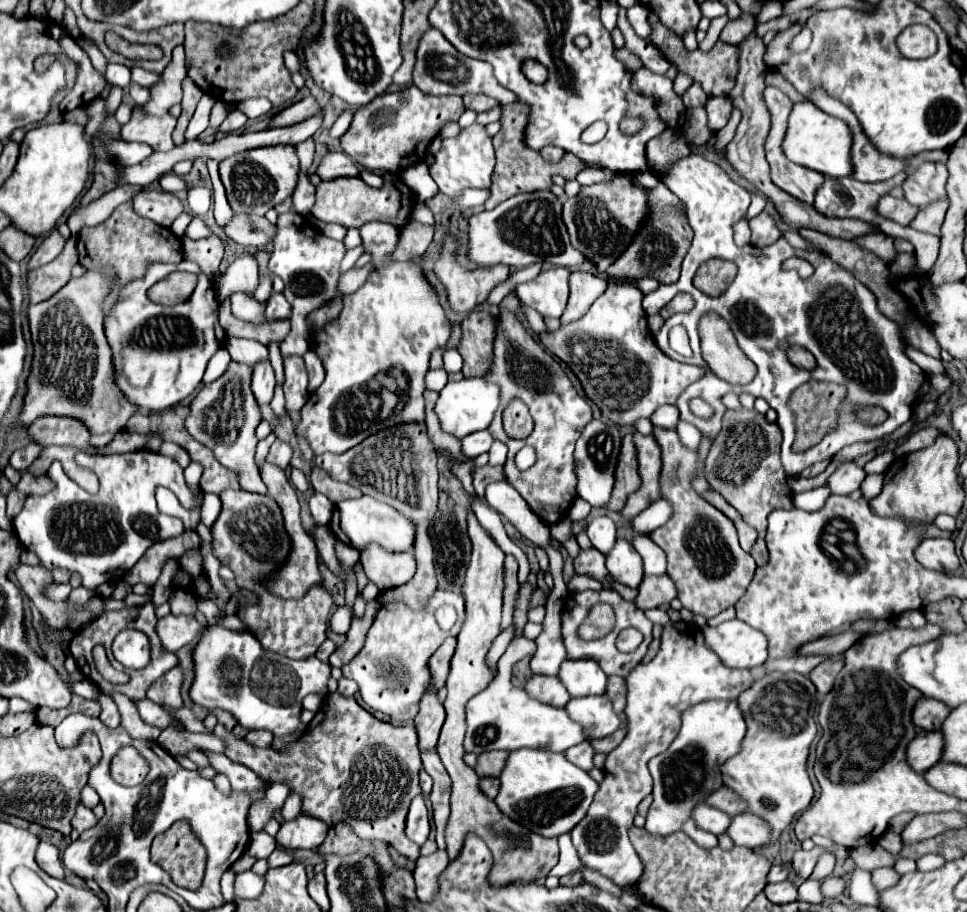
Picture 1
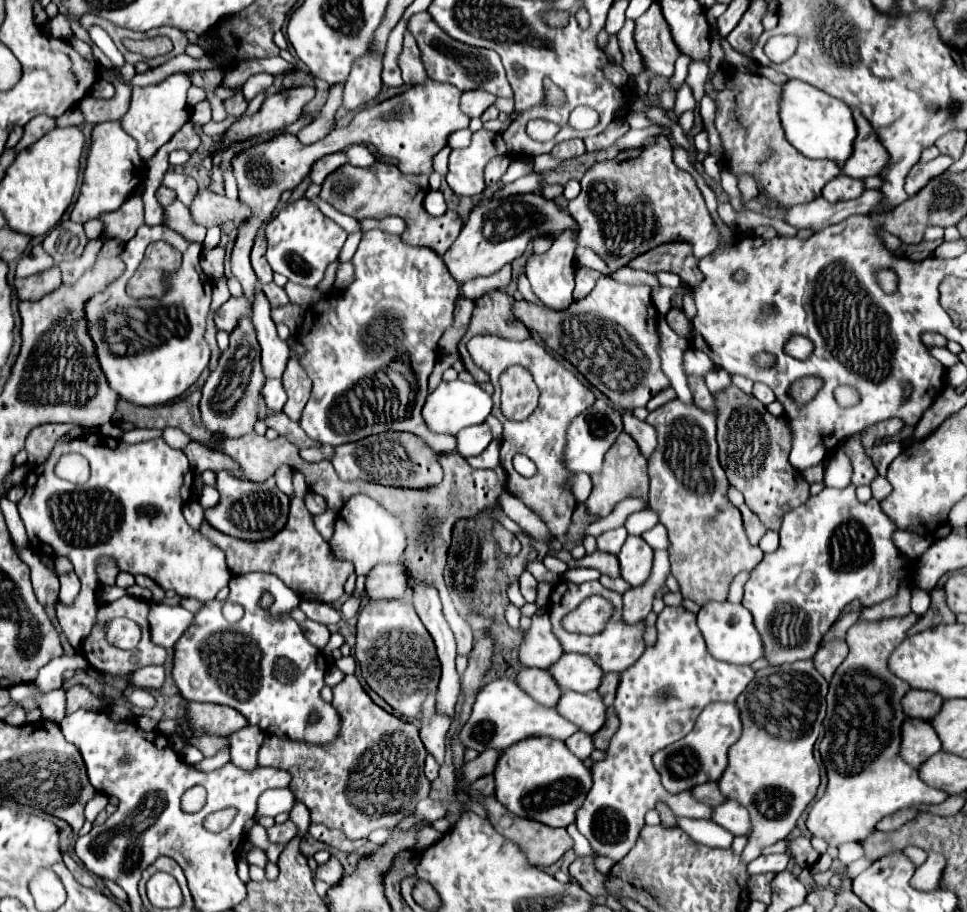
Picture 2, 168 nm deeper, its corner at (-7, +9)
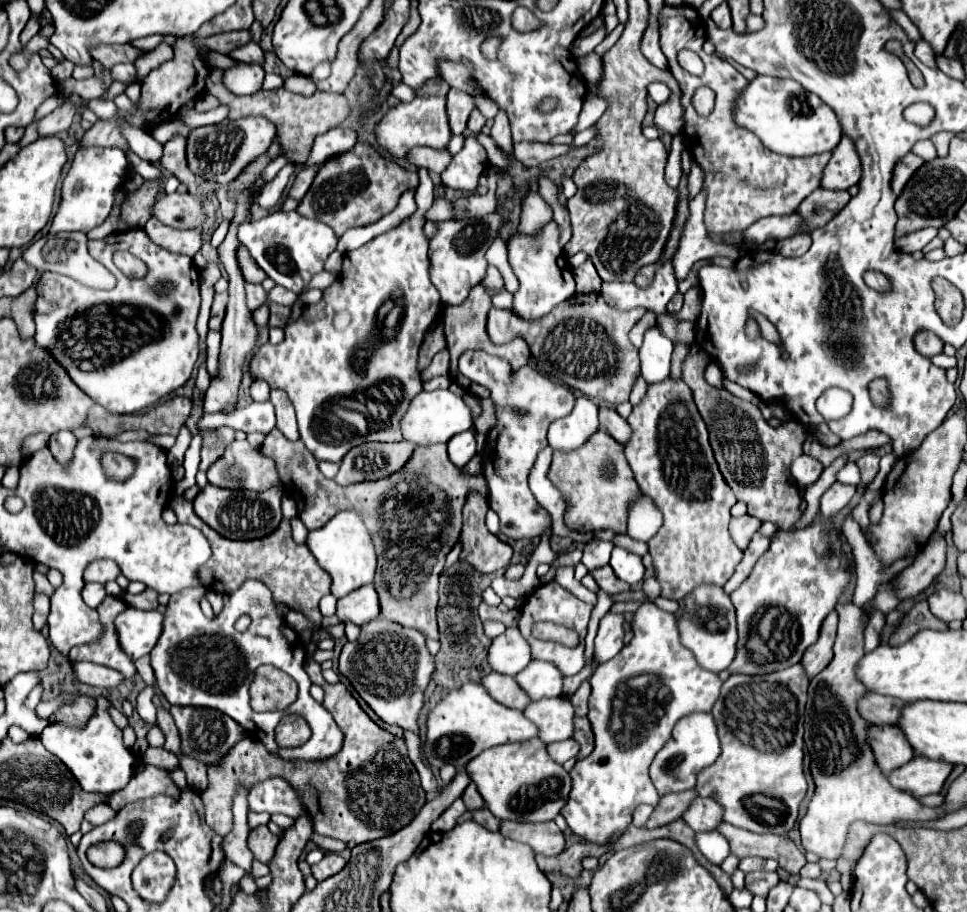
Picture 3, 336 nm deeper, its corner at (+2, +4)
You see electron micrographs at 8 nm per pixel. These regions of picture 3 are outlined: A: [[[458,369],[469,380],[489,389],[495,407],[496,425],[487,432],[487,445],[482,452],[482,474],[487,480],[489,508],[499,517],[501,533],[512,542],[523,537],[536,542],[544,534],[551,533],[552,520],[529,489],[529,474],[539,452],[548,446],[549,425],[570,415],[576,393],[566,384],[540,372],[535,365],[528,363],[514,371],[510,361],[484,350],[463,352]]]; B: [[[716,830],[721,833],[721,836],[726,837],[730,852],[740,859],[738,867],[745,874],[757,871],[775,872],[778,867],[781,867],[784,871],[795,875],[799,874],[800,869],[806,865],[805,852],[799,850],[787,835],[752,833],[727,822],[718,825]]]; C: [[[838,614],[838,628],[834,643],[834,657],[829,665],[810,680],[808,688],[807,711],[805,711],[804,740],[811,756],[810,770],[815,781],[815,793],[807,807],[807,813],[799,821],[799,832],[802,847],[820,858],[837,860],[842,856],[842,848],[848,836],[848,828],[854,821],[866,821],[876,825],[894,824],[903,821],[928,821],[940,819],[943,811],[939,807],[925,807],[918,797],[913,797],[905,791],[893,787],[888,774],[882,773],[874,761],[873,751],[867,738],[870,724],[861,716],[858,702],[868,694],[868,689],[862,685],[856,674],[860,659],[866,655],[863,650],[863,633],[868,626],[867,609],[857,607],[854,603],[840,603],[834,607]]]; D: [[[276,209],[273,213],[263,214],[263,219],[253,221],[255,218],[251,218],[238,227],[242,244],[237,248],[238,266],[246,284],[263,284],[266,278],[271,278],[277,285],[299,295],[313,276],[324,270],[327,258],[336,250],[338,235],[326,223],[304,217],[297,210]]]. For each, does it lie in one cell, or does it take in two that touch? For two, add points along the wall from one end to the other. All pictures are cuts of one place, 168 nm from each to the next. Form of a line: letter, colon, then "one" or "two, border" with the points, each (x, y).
A: one
B: two, border (740, 860), (744, 856), (763, 856), (765, 858), (772, 858), (778, 866)
C: one
D: two, border (242, 245), (255, 261), (268, 277)

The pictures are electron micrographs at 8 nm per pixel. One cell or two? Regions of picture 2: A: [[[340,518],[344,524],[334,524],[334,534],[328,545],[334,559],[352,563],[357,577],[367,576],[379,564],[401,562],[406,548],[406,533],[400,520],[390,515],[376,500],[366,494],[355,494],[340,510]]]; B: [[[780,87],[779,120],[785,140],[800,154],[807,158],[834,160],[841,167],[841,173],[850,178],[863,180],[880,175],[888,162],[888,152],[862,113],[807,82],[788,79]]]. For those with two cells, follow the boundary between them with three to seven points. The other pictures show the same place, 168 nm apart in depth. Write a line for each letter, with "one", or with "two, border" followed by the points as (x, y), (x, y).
A: one
B: two, border (853, 109), (852, 116), (856, 133), (850, 155), (840, 166)

